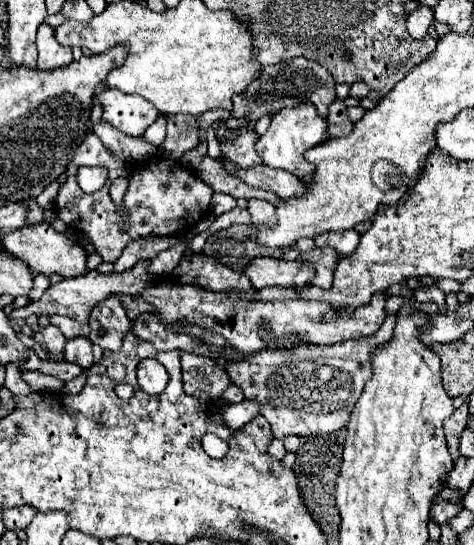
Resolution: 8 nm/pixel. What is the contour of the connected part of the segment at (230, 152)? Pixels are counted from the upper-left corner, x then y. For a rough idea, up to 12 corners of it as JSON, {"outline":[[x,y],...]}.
{"outline":[[252,130],[220,142],[232,162],[248,168],[262,164],[254,150],[258,136]]}

